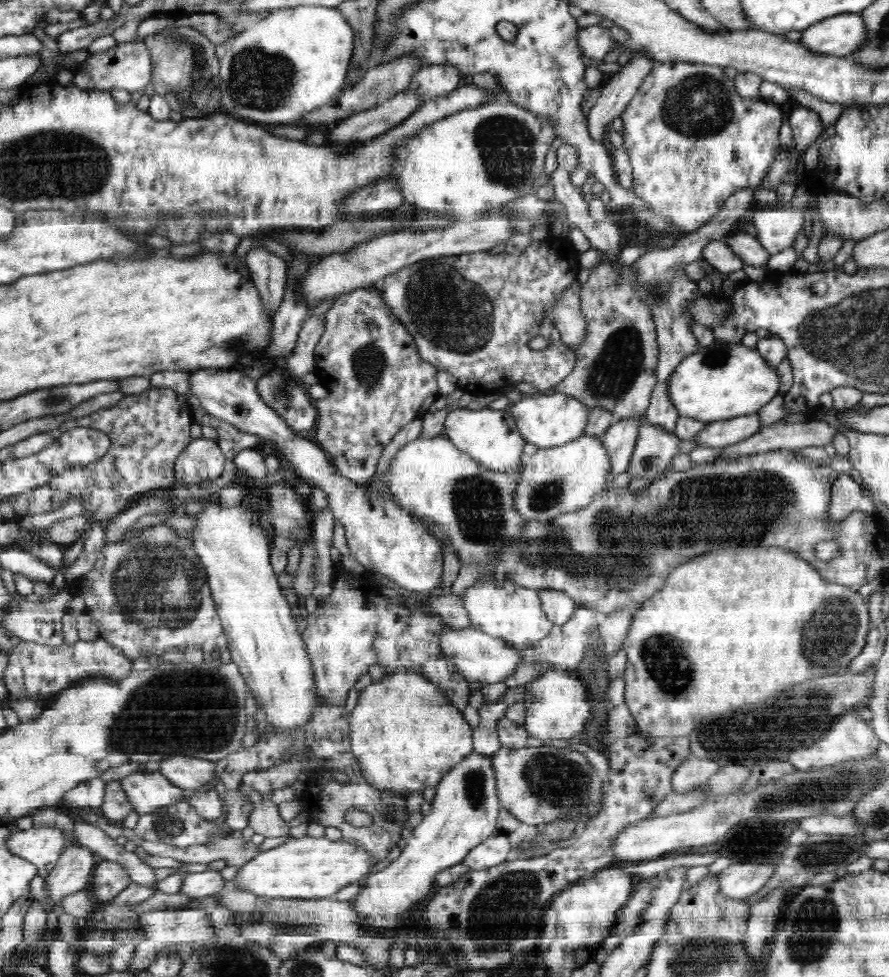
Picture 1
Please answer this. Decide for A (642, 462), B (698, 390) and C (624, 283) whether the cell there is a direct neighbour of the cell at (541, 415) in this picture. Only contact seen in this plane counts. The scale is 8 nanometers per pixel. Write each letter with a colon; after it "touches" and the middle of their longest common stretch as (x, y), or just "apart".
A: apart
B: apart
C: touches (572, 397)

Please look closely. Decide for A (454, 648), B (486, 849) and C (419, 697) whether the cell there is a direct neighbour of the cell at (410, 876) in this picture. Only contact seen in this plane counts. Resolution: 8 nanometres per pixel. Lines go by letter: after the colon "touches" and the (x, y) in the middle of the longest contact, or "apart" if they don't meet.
A: apart
B: touches (477, 845)
C: touches (452, 766)

